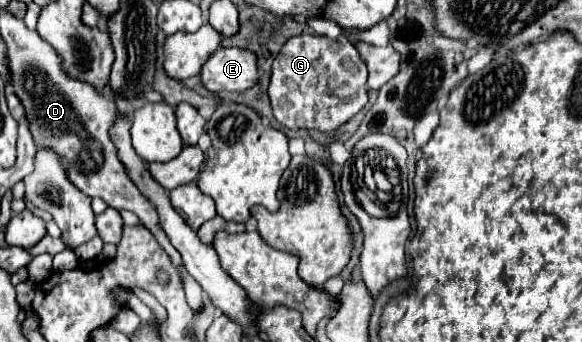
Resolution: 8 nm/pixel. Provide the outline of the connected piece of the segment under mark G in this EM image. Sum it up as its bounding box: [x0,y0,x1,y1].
[268,35,368,131]

